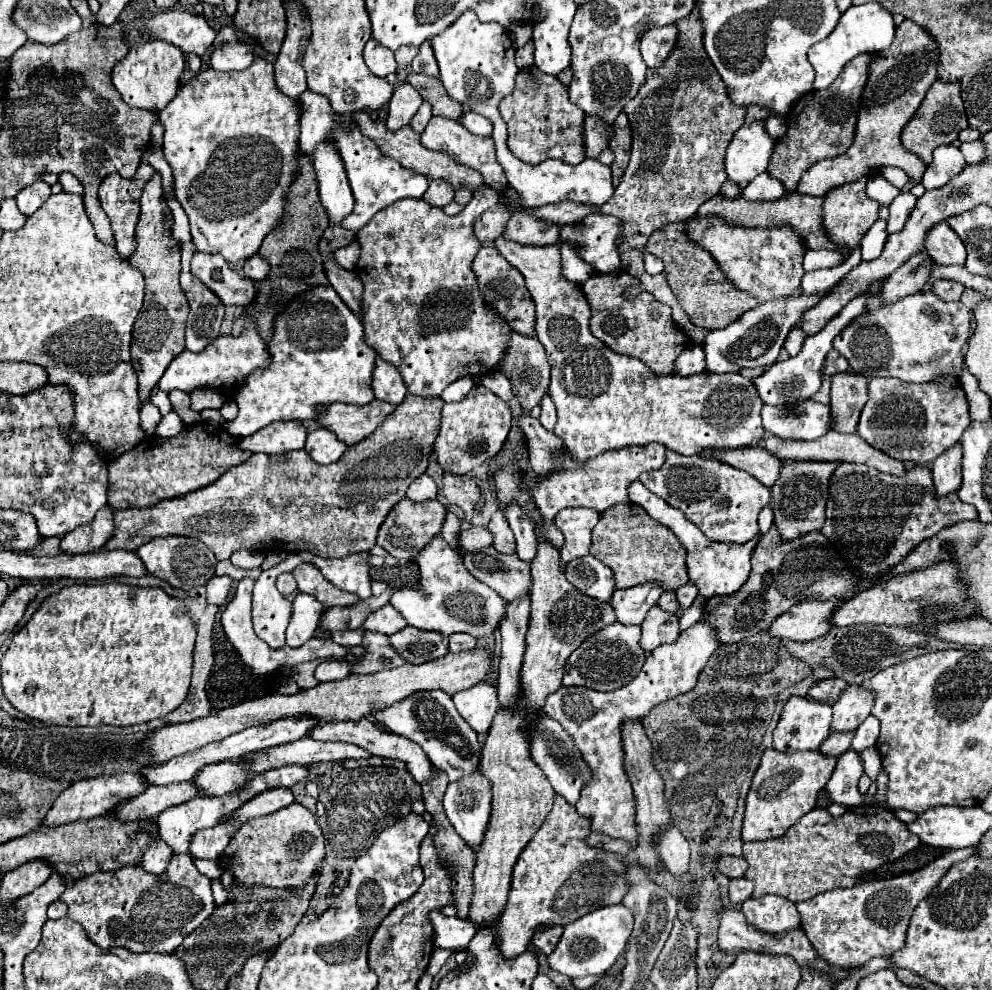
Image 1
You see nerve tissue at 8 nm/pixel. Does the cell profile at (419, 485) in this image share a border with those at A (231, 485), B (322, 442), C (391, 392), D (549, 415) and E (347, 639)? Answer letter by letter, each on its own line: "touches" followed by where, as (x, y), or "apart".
A: touches (413, 480)
B: apart
C: apart
D: apart
E: apart

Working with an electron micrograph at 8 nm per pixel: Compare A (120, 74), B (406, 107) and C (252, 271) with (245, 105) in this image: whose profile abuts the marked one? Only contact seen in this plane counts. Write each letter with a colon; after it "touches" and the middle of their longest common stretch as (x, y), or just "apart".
A: touches (171, 99)
B: apart
C: touches (251, 256)

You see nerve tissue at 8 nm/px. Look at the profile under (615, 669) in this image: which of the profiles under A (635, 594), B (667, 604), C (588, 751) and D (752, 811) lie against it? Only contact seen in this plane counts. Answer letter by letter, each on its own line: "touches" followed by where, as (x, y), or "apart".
A: touches (627, 623)
B: apart
C: touches (608, 690)
D: apart

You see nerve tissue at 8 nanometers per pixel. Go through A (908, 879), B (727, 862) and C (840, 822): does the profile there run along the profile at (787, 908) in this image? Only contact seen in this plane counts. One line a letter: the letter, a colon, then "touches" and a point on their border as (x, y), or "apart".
A: touches (799, 915)
B: apart
C: touches (775, 894)

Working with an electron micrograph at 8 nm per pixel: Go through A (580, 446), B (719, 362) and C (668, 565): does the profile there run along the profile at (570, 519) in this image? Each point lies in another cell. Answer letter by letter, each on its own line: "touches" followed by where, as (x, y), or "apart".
A: apart
B: apart
C: touches (591, 531)

